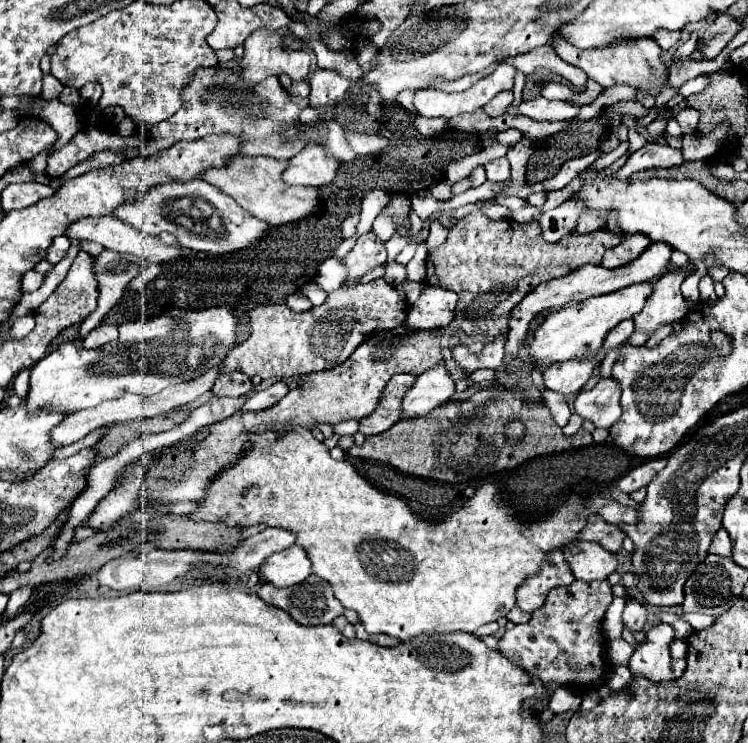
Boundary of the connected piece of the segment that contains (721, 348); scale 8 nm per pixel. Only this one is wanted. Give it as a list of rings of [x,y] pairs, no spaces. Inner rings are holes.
[[[715,331],[711,335],[711,343],[715,345],[715,349],[721,353],[721,355],[729,355],[731,353],[731,339],[719,331]]]

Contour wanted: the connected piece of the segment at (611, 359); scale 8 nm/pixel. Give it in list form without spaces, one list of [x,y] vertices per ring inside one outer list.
[[[621,348],[612,349],[602,361],[601,365],[601,379],[607,379],[611,377],[611,369],[619,356]]]

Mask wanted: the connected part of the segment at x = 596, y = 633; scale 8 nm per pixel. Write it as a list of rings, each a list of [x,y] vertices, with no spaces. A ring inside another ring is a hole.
[[[573,581],[571,585],[557,587],[549,593],[545,605],[531,613],[531,619],[523,625],[509,629],[499,641],[499,651],[525,669],[531,677],[539,679],[547,695],[543,699],[531,699],[523,703],[523,709],[535,713],[543,711],[557,687],[575,689],[599,689],[605,677],[611,673],[613,665],[607,655],[607,639],[603,637],[601,625],[603,615],[611,603],[611,585],[603,581]]]

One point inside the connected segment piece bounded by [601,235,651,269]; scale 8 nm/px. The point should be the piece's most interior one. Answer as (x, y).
(632, 245)

